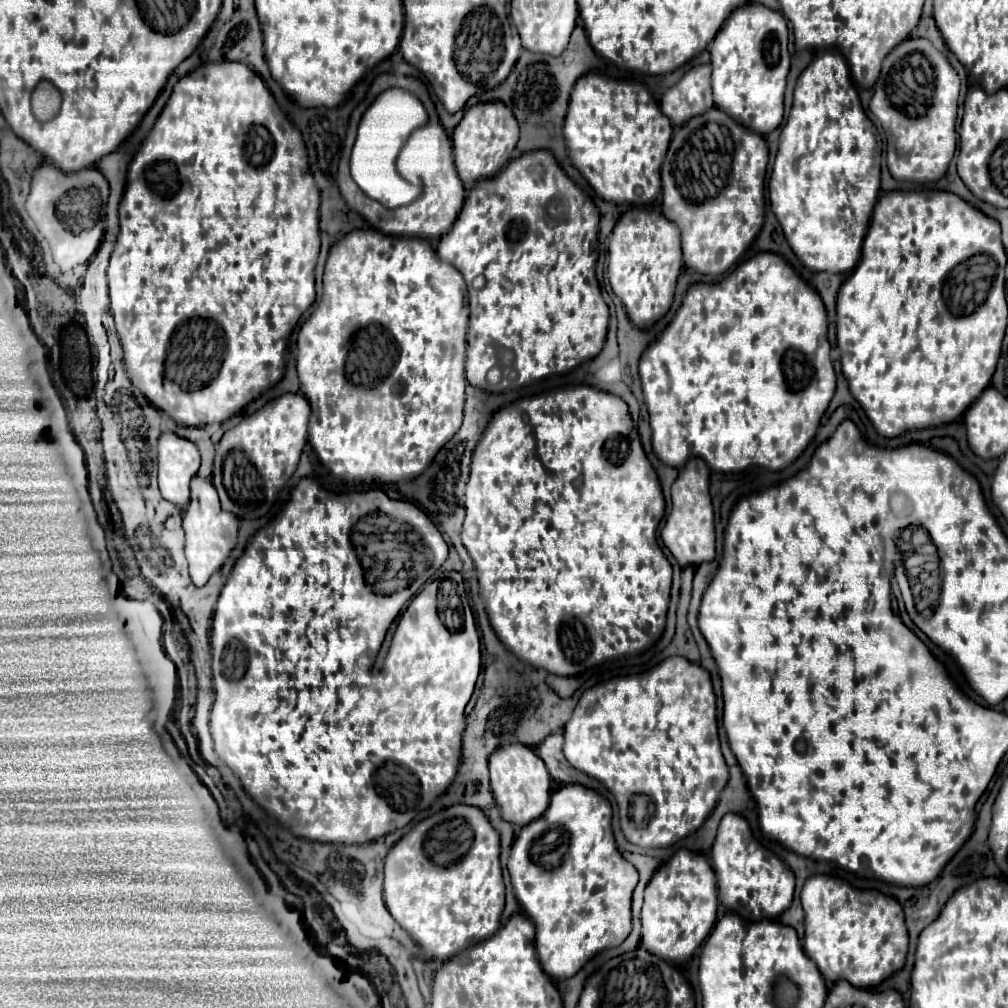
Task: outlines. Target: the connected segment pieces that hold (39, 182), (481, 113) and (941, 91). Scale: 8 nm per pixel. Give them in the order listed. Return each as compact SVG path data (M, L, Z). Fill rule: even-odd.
M43 163L41 167L35 169L33 173L33 179L31 179L31 193L27 197L27 213L29 217L35 221L39 233L47 239L49 247L51 247L51 253L53 253L53 261L61 267L61 271L69 271L73 269L75 265L79 263L87 263L91 259L91 255L97 251L101 239L103 239L103 231L99 227L99 231L89 231L85 233L85 237L77 237L69 231L65 231L63 223L59 221L55 209L57 209L57 201L61 199L63 193L67 193L69 189L73 189L75 185L107 185L107 179L97 171L97 169L81 169L79 173L63 173L59 171L57 167L49 165L49 163Z
M501 101L477 103L467 109L461 123L453 131L453 155L459 177L465 181L465 187L473 185L483 177L493 177L513 155L513 149L519 141L519 125Z
M909 37L885 57L869 109L877 117L887 135L887 165L895 179L923 183L923 181L937 181L947 173L949 161L953 159L957 147L957 133L955 133L957 97L959 97L959 75L949 65L947 57L941 51L937 51L929 39Z

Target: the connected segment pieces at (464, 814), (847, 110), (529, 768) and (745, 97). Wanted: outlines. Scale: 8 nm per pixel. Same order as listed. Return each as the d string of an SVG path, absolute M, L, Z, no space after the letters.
M453 805L433 817L417 823L397 845L391 847L385 859L383 899L393 919L411 935L423 953L449 959L469 945L489 939L499 929L499 919L505 907L505 885L501 875L501 839L491 821L481 809L471 805Z
M827 49L817 55L797 79L791 115L781 131L779 151L769 179L771 209L781 223L791 249L811 271L845 273L855 269L871 211L879 197L879 163L875 161L875 147L877 127L861 107L849 75L849 65L839 49Z
M509 743L499 747L489 757L489 771L491 771L491 789L505 821L523 827L543 815L551 797L551 777L543 759L531 747L521 743Z
M747 3L735 9L709 45L715 107L747 125L747 129L755 129L759 135L777 129L783 121L783 95L789 73L787 43L789 29L779 11L759 3Z

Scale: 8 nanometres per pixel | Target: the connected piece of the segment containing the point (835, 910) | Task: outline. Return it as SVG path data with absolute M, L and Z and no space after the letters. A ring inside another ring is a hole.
M813 875L805 881L800 900L805 914L803 953L807 953L817 963L825 979L845 979L856 988L874 988L905 965L907 927L903 909L894 897L883 895L875 889L853 889L849 883L831 875Z

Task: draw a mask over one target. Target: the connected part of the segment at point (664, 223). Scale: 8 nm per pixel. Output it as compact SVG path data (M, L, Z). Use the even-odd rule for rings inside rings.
M633 207L621 215L609 239L609 283L623 301L633 325L649 327L657 323L671 307L675 283L681 273L679 231L655 207Z

